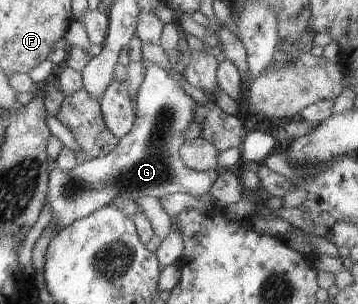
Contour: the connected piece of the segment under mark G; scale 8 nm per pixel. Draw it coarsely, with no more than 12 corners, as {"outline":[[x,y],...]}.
{"outline":[[144,61],[131,131],[48,173],[57,231],[121,196],[209,193],[179,148],[195,100]]}

